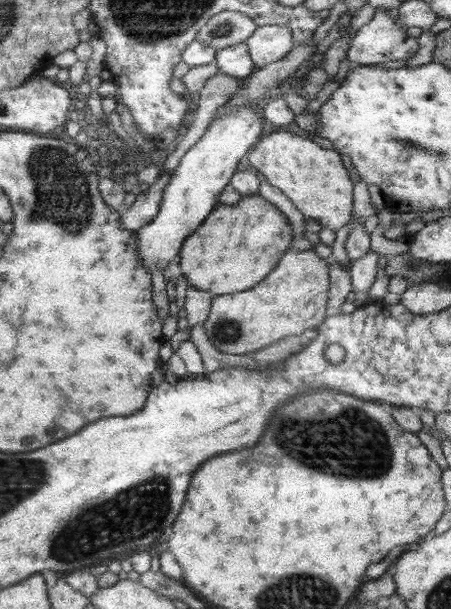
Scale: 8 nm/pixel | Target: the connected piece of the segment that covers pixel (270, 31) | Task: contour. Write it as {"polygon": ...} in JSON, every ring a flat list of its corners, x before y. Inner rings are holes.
{"polygon":[[280,25,256,27,245,44,249,58,256,68,282,59,293,46,290,30]]}

